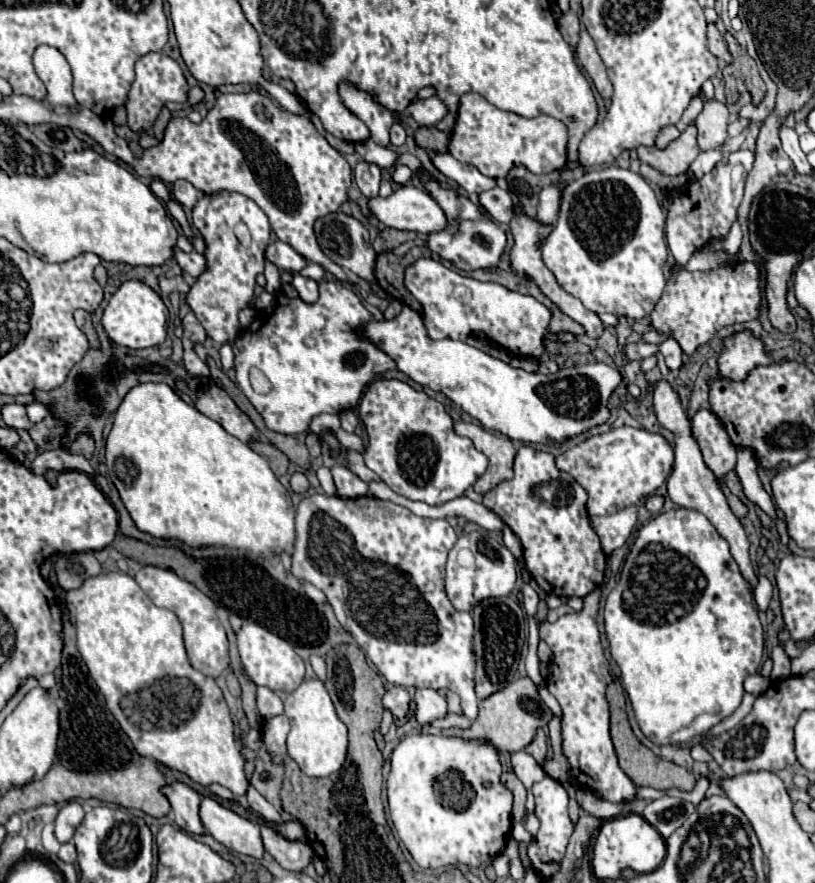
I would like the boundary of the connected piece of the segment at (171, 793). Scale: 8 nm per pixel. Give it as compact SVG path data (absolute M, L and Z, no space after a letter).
M166 782L160 792L168 798L170 806L172 806L172 818L174 822L190 832L190 834L204 834L204 826L198 818L198 806L200 806L200 794L196 790L192 790L190 786L182 784L182 782Z

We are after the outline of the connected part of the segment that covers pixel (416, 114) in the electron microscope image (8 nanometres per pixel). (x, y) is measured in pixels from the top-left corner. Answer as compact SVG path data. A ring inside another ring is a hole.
M432 96L432 98L426 98L426 100L414 100L406 108L406 112L420 126L434 126L436 122L440 122L446 116L448 108L446 108L446 104L438 96Z

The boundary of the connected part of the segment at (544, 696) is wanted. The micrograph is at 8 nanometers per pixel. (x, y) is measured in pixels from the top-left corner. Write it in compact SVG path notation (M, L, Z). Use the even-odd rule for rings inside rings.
M541 685L540 687L538 687L538 692L544 704L546 704L546 706L548 706L555 715L561 717L561 707L558 704L558 701L554 698L554 696L550 694L550 692L547 689L547 686Z

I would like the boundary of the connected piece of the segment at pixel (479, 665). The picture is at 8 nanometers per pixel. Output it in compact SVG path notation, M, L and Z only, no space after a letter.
M504 596L502 600L486 598L470 610L470 616L474 620L474 640L472 640L476 656L474 684L476 684L476 696L482 700L488 694L502 690L516 678L520 652L526 640L526 624L520 604L510 596Z

